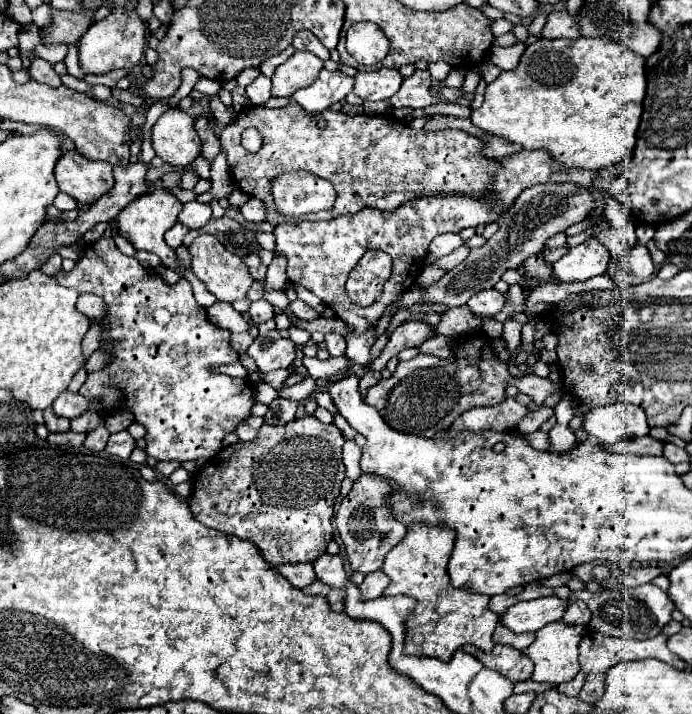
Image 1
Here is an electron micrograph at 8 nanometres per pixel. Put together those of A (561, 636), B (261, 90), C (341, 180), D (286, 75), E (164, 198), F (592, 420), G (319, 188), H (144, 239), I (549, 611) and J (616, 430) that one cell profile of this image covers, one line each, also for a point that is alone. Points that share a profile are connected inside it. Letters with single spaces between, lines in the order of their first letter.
A
B
C
D
E H
F J
G
I

